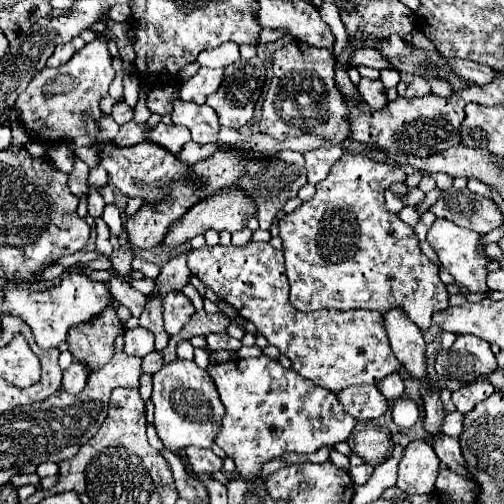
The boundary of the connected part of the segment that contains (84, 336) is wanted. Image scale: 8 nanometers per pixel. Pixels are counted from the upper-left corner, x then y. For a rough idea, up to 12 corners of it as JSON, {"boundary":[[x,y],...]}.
{"boundary":[[115,306],[71,328],[73,360],[99,370],[115,354],[123,326]]}

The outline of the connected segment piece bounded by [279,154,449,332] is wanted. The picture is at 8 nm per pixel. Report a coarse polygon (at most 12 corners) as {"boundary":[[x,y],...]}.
{"boundary":[[343,154],[279,220],[291,304],[425,332],[437,266],[385,208],[399,166]]}

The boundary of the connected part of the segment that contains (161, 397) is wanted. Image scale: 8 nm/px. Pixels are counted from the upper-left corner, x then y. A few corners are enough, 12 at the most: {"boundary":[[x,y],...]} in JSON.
{"boundary":[[193,360],[153,374],[169,450],[211,448],[225,408]]}

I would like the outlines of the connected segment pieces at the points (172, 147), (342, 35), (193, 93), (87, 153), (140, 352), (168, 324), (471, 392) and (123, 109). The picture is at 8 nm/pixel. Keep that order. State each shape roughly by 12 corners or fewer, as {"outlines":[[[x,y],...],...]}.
{"outlines":[[[165,126],[151,132],[151,142],[179,154],[191,140],[185,126]],[[335,4],[319,8],[321,18],[331,26],[337,42],[333,54],[347,46],[347,32]],[[199,68],[183,82],[181,100],[205,104],[223,68]],[[77,148],[75,154],[89,166],[99,164],[95,148]],[[147,328],[125,330],[125,352],[145,356],[153,350]],[[183,292],[163,296],[169,336],[177,334],[195,312]],[[477,380],[453,392],[457,412],[467,414],[495,388]],[[117,102],[111,116],[117,124],[133,120],[133,108]]]}

